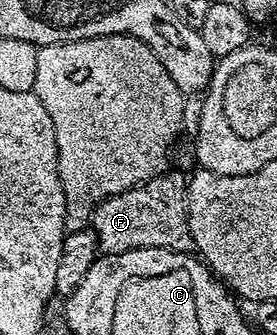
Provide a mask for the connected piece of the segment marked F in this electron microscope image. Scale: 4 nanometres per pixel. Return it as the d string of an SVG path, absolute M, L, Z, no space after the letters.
M171 167L158 173L153 179L149 179L140 185L134 185L133 188L121 191L101 202L91 212L89 222L89 229L95 235L98 252L106 255L137 251L138 249L168 249L178 253L191 253L195 249L195 244L193 243L193 231L189 231L189 219L187 218L188 180L189 177L186 172L184 174L178 173L174 167Z

